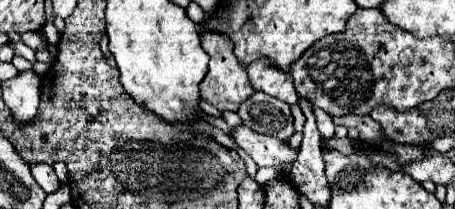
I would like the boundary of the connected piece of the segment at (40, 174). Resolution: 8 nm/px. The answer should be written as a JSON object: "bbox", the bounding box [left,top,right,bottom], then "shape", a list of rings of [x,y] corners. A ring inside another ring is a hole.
{"bbox":[31,163,59,193],"shape":[[[43,163],[31,165],[31,173],[33,173],[35,181],[39,183],[39,187],[41,187],[45,193],[53,193],[53,191],[59,189],[59,179],[57,179],[57,175],[53,173],[53,167],[43,165]]]}

